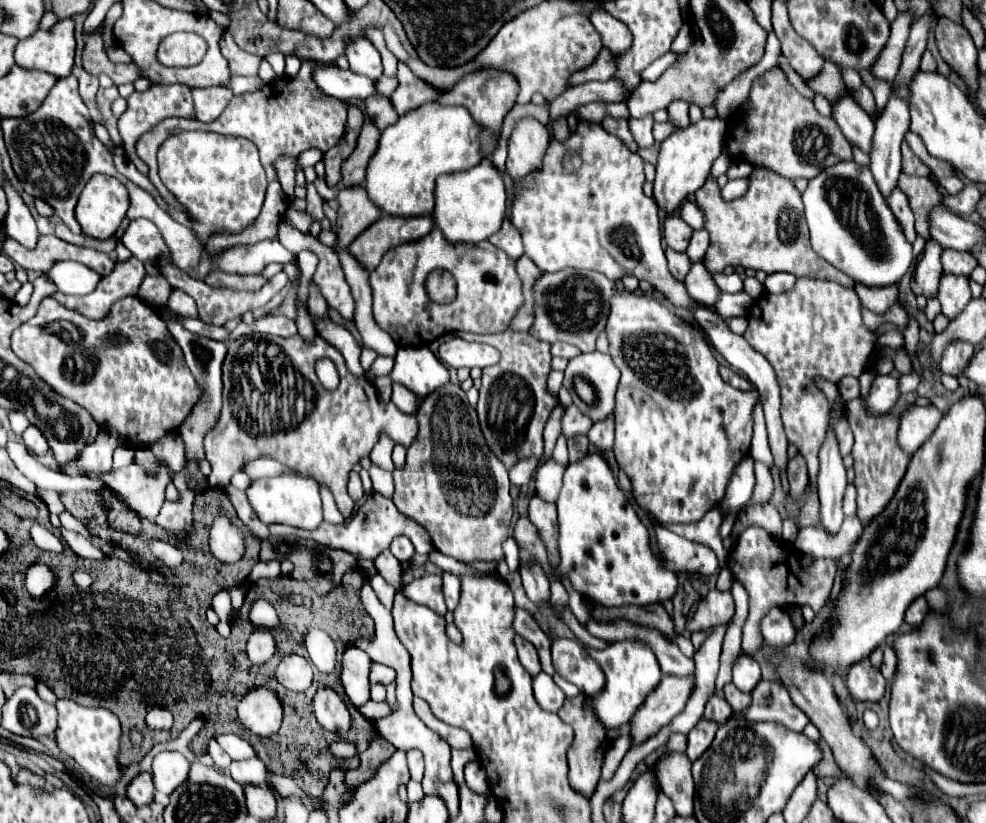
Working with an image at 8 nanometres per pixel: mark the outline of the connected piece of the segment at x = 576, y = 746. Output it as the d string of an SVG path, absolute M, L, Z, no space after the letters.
M577 695L573 699L567 699L557 715L565 723L569 723L573 727L573 731L575 731L575 741L573 741L569 753L567 753L567 759L569 759L569 785L575 787L575 791L579 791L581 795L585 795L585 799L591 799L591 795L595 793L597 783L601 779L603 755L609 749L609 745L613 743L613 739L619 737L619 731L605 731L597 723L597 719L593 719L591 699L587 695Z

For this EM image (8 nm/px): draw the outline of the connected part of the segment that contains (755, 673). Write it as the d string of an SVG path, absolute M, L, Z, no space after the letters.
M739 655L733 663L733 683L745 691L751 693L753 687L757 687L757 683L761 681L761 667L755 659L751 659L749 655Z

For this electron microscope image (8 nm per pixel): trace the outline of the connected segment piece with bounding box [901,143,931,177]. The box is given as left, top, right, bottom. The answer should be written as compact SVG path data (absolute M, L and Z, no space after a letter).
M901 143L901 151L903 151L903 173L905 173L905 175L921 175L921 177L925 177L925 175L931 173L929 167L923 165L923 163L913 155L913 151L907 147L907 143Z

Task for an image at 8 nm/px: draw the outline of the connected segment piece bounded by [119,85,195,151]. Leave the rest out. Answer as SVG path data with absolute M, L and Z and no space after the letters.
M151 85L143 93L135 91L127 99L125 113L119 117L119 133L121 133L121 139L125 143L125 149L131 151L135 147L135 141L143 133L151 131L159 121L163 121L167 117L195 117L189 87L185 87L185 85Z

